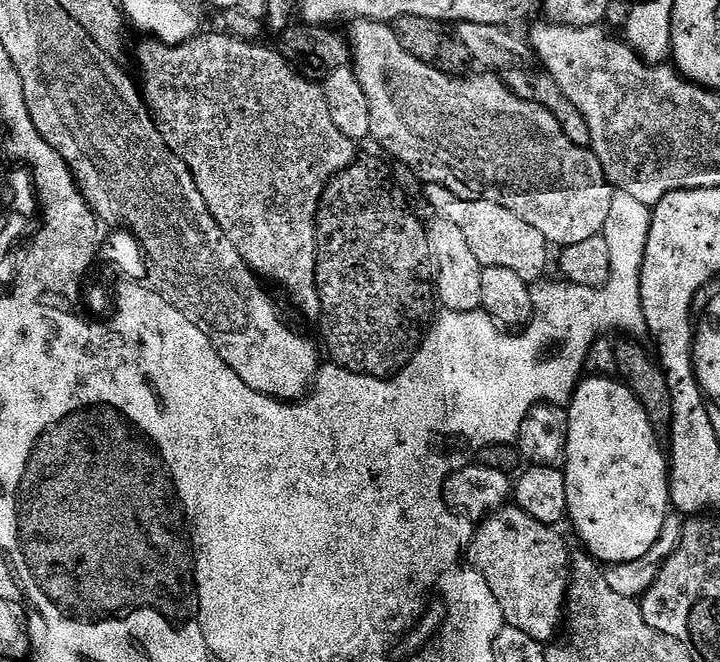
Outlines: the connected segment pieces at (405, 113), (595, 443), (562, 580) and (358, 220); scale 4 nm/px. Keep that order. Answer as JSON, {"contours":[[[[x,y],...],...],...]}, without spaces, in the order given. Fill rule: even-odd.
{"contours":[[[[353,19],[351,24],[352,29],[347,29],[346,32],[346,39],[352,49],[350,64],[356,73],[358,82],[362,82],[362,90],[366,90],[366,102],[370,102],[371,139],[377,140],[393,156],[391,158],[393,161],[410,166],[420,175],[421,180],[429,184],[441,184],[446,190],[452,191],[465,202],[485,200],[486,202],[494,202],[503,208],[509,208],[511,212],[516,212],[519,216],[523,216],[526,222],[530,222],[530,226],[534,226],[534,230],[538,230],[538,234],[542,234],[548,239],[549,245],[565,248],[566,246],[574,246],[574,242],[583,242],[586,238],[594,238],[603,233],[606,218],[610,218],[614,189],[608,183],[606,174],[602,170],[602,162],[598,162],[598,158],[593,154],[591,148],[574,146],[574,142],[570,142],[570,138],[566,138],[558,118],[554,118],[554,114],[550,114],[550,110],[538,106],[533,100],[518,98],[518,94],[510,91],[507,83],[499,75],[463,76],[449,74],[426,66],[426,62],[418,62],[418,58],[414,58],[414,54],[410,54],[402,46],[402,42],[396,36],[395,27],[389,26],[387,23],[378,20]]],[[[589,375],[581,379],[566,408],[568,437],[562,471],[568,503],[567,519],[572,520],[583,547],[593,560],[604,566],[642,558],[660,536],[664,519],[670,515],[668,462],[665,449],[656,441],[654,421],[627,384],[616,378]]],[[[505,506],[499,508],[496,512],[492,512],[487,516],[485,520],[479,521],[475,525],[476,533],[471,533],[470,543],[467,545],[466,552],[470,557],[471,567],[476,568],[482,574],[482,578],[490,586],[490,590],[494,594],[494,598],[498,602],[498,606],[502,610],[504,615],[504,622],[507,627],[517,628],[522,630],[522,634],[528,634],[530,638],[541,642],[552,642],[557,639],[558,633],[556,631],[561,631],[562,619],[566,614],[566,595],[568,593],[568,578],[570,575],[570,548],[564,545],[564,540],[562,537],[556,533],[557,529],[555,527],[538,522],[534,518],[530,518],[528,514],[523,512],[520,508],[515,506]]],[[[363,158],[357,159],[355,162],[348,165],[346,170],[342,170],[336,175],[333,180],[326,186],[326,190],[320,195],[320,208],[316,211],[316,285],[320,291],[320,311],[323,313],[318,321],[318,327],[324,331],[324,340],[328,343],[328,352],[333,361],[339,364],[341,368],[350,370],[351,372],[357,372],[363,376],[379,376],[381,378],[391,378],[396,375],[397,372],[401,372],[402,369],[408,367],[412,362],[412,357],[416,355],[418,349],[421,347],[422,341],[426,335],[426,329],[429,327],[430,321],[433,319],[434,311],[432,312],[432,304],[434,308],[434,268],[432,265],[432,255],[430,254],[430,242],[428,241],[428,229],[425,221],[417,213],[413,212],[408,206],[408,201],[405,200],[404,195],[400,193],[399,188],[396,186],[395,180],[392,179],[392,174],[389,165],[386,163],[379,164],[376,160],[363,160]]]]}

